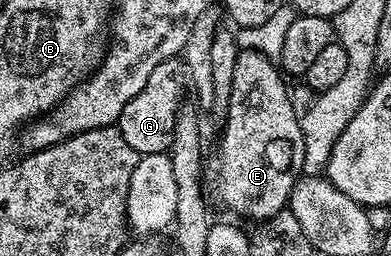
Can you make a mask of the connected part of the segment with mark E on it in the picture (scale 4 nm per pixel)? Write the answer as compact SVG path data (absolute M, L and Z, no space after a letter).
M244 50L239 54L233 81L235 86L228 98L225 114L227 124L223 127L219 152L215 155L215 191L229 210L236 211L247 219L262 221L273 217L290 204L293 185L303 175L305 141L299 124L301 115L298 110L295 112L295 107L291 104L291 95L287 92L288 80L281 74L280 68L257 51Z

